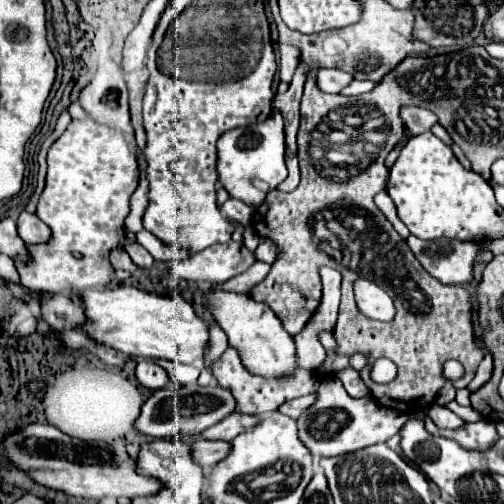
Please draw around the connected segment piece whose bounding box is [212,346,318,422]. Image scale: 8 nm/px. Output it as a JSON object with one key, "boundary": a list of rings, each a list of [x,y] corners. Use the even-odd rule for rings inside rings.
{"boundary":[[[230,346],[222,356],[220,360],[212,366],[212,372],[214,376],[218,378],[220,386],[232,390],[234,398],[236,398],[236,410],[238,412],[244,412],[244,414],[254,414],[260,418],[270,418],[270,414],[279,412],[280,404],[284,404],[286,400],[292,400],[292,398],[298,398],[298,396],[306,396],[306,394],[312,394],[316,392],[318,388],[318,378],[314,372],[308,372],[308,370],[298,370],[296,376],[292,378],[286,378],[286,380],[262,380],[260,376],[254,376],[250,374],[244,366],[242,366],[242,360],[238,356],[238,352]]]}

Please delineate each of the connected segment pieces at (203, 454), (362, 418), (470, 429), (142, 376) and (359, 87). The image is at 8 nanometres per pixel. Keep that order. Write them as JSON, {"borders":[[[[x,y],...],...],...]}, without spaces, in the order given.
{"borders":[[[[198,440],[198,442],[192,444],[192,456],[204,470],[210,470],[220,460],[224,460],[224,456],[228,456],[230,450],[232,450],[232,444],[222,442],[222,440],[218,440],[218,442],[214,442],[214,440]]],[[[328,378],[318,388],[316,404],[298,418],[298,434],[300,434],[300,440],[308,446],[308,450],[316,458],[342,456],[342,454],[356,452],[356,450],[362,450],[372,444],[386,442],[388,438],[392,438],[400,432],[400,428],[406,424],[406,420],[408,420],[406,412],[400,412],[394,408],[384,408],[372,396],[352,398],[352,396],[348,396],[348,392],[344,390],[344,386],[338,378]]],[[[482,418],[474,424],[466,424],[460,430],[442,430],[440,436],[452,438],[458,444],[462,444],[464,448],[476,448],[476,450],[482,450],[484,446],[488,448],[498,440],[498,432],[496,432],[494,422],[486,420],[486,418]]],[[[148,360],[148,362],[140,362],[136,366],[136,376],[138,376],[138,382],[144,386],[144,388],[150,388],[150,390],[158,390],[158,388],[164,388],[166,382],[170,380],[168,372],[158,366],[156,362]]],[[[354,80],[350,88],[346,86],[346,88],[342,90],[342,94],[346,94],[346,96],[358,96],[358,94],[370,92],[372,88],[376,88],[376,82],[372,82],[372,80]]]]}

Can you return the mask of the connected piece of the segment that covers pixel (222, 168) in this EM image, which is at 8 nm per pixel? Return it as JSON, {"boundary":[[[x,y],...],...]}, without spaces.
{"boundary":[[[272,112],[272,116],[264,122],[240,126],[234,130],[228,130],[218,140],[218,176],[224,188],[230,196],[250,204],[260,206],[270,190],[274,190],[286,176],[286,164],[284,164],[284,120],[280,112]]]}

